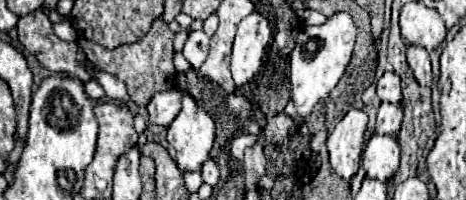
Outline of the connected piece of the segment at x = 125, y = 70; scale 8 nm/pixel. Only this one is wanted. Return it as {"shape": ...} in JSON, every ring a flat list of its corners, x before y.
{"shape":[[156,19,152,23,150,31,146,33,146,37,134,45,122,45,122,47,112,49,112,51,104,49,102,45,96,45,92,41,86,41,86,39,78,39,78,45,86,51,86,57,98,69,102,69,102,71,106,71,106,73,110,73,126,83,128,93,138,107,146,107,148,101,152,99,152,95,156,95,160,91,168,91,174,87,176,67,172,63,172,57,174,57,172,39,174,39,174,33,168,29,168,23,164,23,162,19]]}

